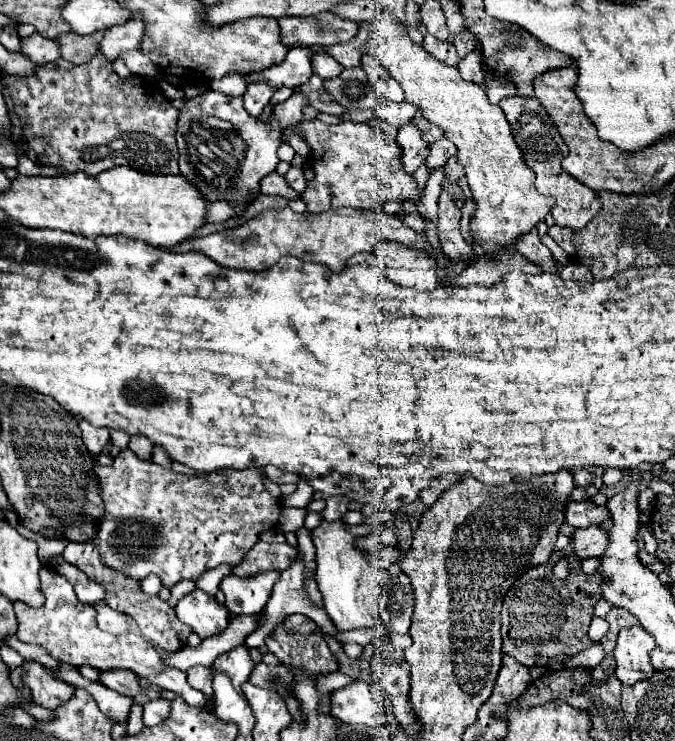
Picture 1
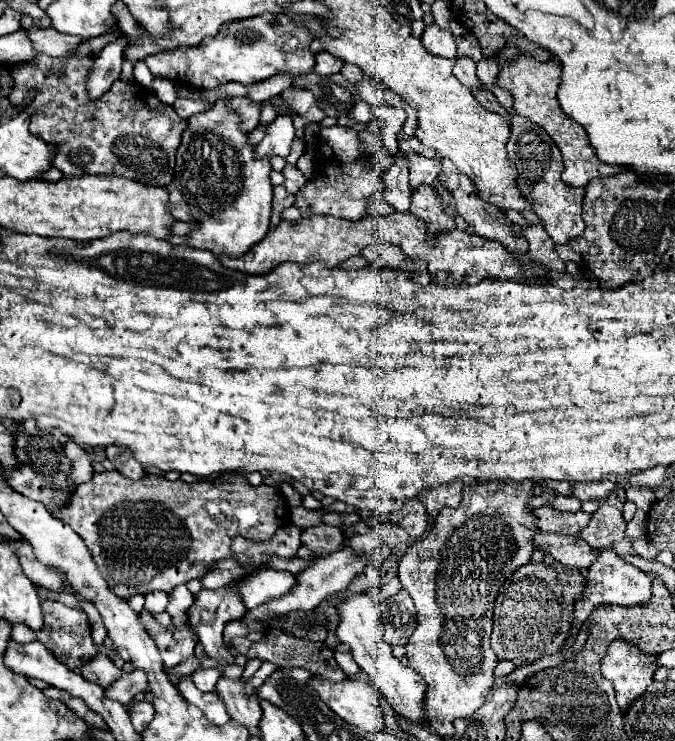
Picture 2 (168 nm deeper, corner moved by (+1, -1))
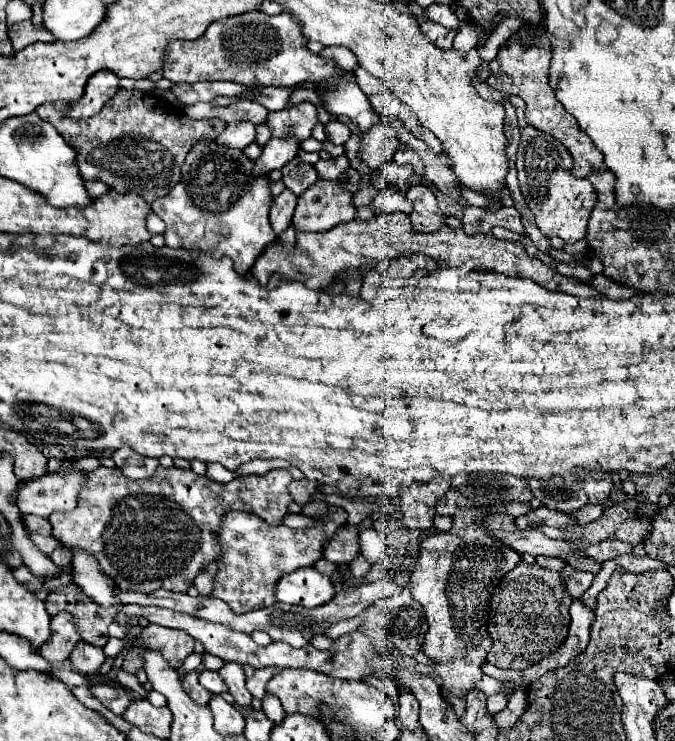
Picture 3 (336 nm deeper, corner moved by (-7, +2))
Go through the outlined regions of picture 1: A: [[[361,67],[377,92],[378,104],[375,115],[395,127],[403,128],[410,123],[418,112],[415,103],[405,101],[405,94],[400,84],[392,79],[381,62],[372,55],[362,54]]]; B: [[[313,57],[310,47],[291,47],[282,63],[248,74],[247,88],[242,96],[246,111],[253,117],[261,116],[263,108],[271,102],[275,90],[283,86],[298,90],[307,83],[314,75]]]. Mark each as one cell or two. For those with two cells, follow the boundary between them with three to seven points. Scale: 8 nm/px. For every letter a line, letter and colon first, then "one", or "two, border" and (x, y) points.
A: two, border (378, 97), (389, 98), (392, 101), (404, 100)
B: two, border (248, 82), (268, 81), (276, 89)

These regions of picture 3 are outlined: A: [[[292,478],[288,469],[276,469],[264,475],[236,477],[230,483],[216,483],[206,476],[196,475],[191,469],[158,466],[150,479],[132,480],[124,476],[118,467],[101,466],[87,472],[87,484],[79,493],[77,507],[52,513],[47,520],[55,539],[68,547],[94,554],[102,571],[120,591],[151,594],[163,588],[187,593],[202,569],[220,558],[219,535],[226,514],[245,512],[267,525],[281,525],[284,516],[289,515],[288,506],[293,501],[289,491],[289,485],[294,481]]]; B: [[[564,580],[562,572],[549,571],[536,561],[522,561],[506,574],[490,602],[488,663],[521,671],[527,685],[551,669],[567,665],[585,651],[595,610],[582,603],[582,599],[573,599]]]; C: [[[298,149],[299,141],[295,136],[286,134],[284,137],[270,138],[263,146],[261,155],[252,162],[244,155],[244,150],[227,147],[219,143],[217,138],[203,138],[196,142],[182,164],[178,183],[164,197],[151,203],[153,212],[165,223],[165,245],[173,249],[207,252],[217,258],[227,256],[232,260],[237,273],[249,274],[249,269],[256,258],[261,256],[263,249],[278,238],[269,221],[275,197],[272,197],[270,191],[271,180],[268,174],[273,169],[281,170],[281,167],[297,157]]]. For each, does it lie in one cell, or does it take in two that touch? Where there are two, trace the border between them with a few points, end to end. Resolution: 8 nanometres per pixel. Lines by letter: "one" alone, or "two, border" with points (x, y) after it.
A: one
B: two, border (573, 599), (568, 609), (570, 623), (563, 642), (548, 655), (521, 671)
C: two, border (253, 162), (251, 171), (255, 176), (262, 173), (267, 174)

